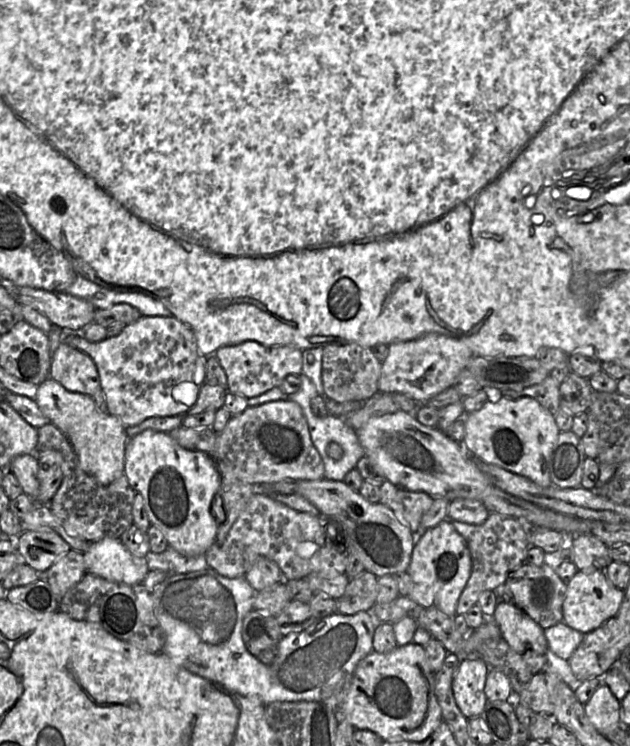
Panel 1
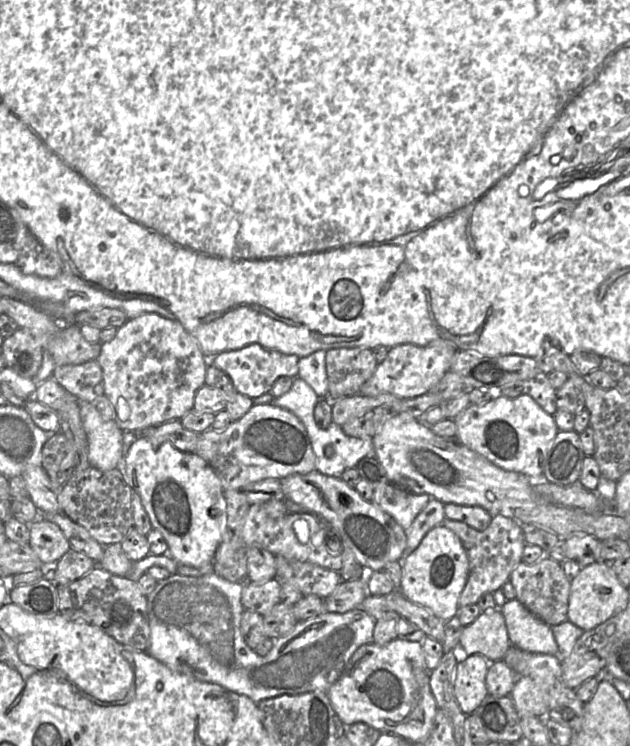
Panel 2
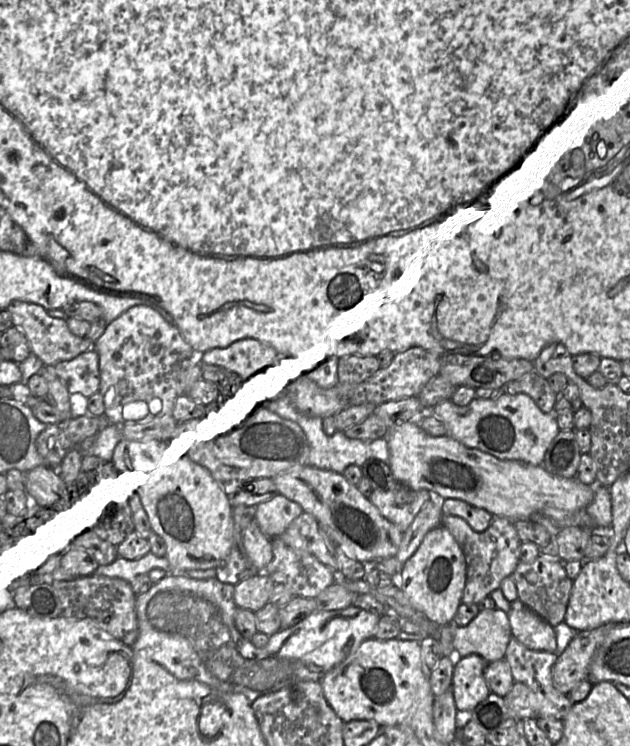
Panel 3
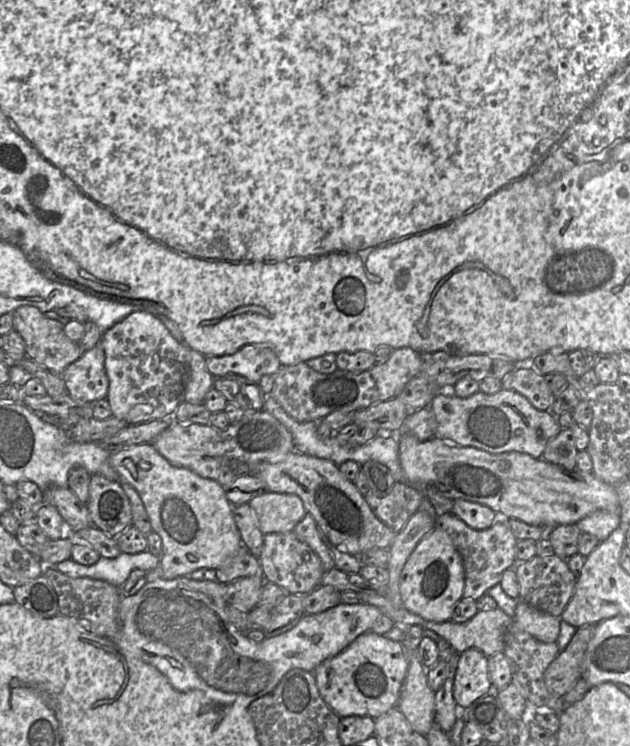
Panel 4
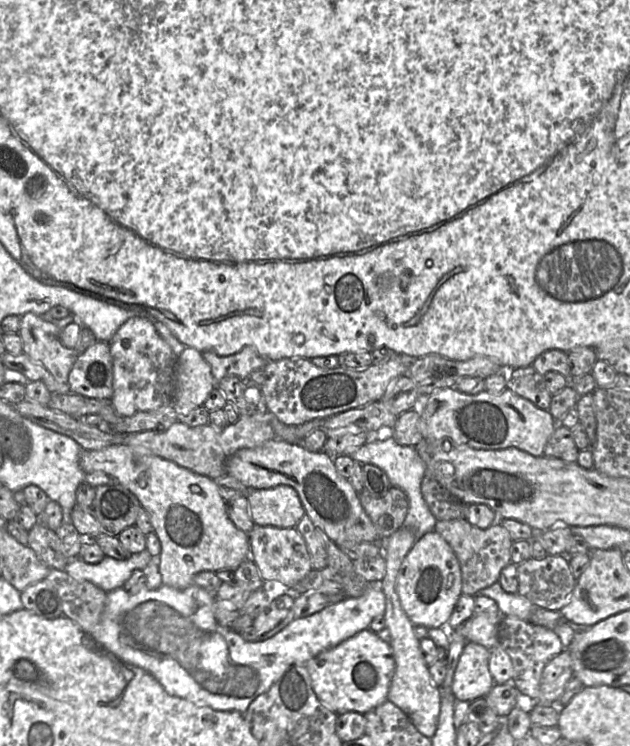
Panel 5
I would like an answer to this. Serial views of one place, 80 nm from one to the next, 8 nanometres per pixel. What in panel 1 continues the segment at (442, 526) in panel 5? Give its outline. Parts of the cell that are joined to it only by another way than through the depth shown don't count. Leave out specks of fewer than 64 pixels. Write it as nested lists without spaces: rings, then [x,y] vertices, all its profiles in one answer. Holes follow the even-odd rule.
[[[490,512],[483,524],[468,524],[450,520],[456,531],[465,539],[471,554],[472,572],[463,589],[456,608],[457,614],[465,614],[478,602],[483,591],[494,590],[505,584],[509,574],[525,563],[530,545],[526,524],[515,517]]]

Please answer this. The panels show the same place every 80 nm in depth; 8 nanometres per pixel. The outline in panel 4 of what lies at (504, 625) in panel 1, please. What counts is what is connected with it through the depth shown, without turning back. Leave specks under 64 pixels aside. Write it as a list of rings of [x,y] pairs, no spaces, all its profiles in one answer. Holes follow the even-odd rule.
[[[519,600],[513,620],[535,639],[556,642],[560,630],[560,617],[542,611],[523,600]]]

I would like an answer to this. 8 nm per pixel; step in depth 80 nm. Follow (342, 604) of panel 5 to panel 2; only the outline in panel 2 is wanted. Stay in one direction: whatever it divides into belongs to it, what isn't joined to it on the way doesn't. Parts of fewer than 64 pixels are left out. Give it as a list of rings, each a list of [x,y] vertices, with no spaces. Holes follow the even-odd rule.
[[[176,572],[170,574],[168,578],[158,581],[154,590],[146,596],[148,619],[150,626],[148,654],[165,664],[175,672],[188,675],[200,681],[219,684],[230,691],[245,695],[251,700],[253,700],[255,703],[258,703],[261,700],[284,694],[297,695],[312,691],[322,691],[327,693],[331,685],[336,682],[342,675],[346,664],[352,654],[361,645],[373,642],[373,630],[376,624],[376,620],[366,611],[362,610],[361,608],[355,608],[345,613],[326,611],[318,616],[303,621],[298,621],[295,627],[290,632],[276,639],[272,639],[273,646],[271,650],[265,656],[260,656],[246,644],[241,634],[240,623],[241,616],[244,611],[244,606],[241,602],[243,586],[244,582],[229,581],[223,577],[220,577],[214,572],[202,576],[186,576]]]

